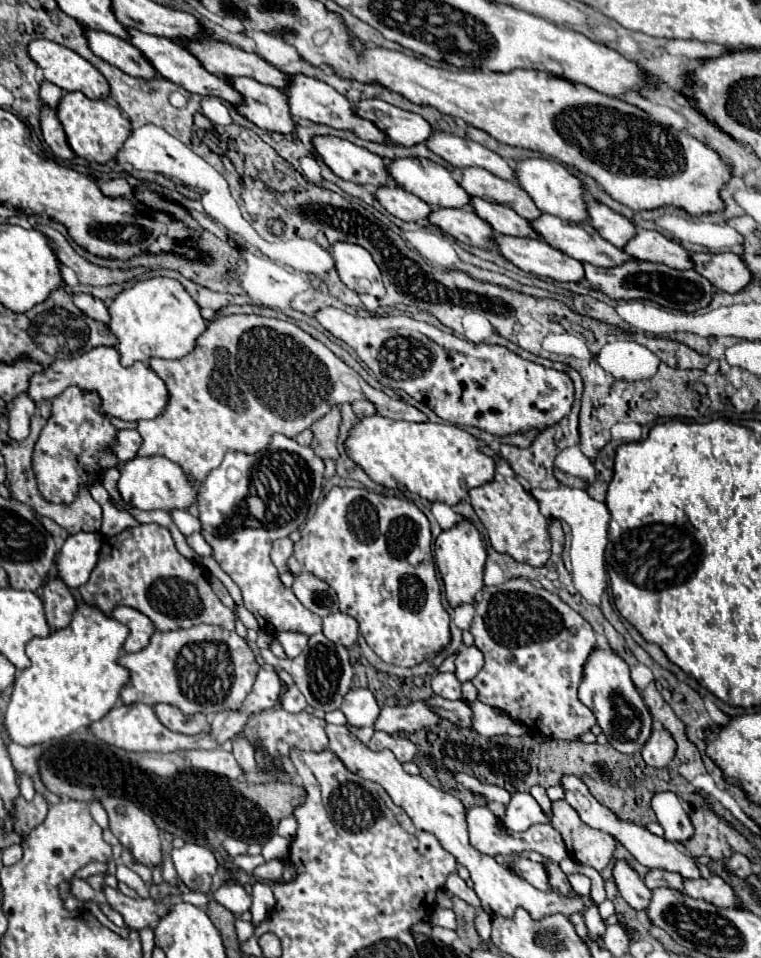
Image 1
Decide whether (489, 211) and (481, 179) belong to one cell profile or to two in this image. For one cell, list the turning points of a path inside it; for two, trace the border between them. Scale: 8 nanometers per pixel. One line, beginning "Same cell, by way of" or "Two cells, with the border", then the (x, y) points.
Two cells, with the border (470, 197), (483, 198), (483, 200), (511, 207), (519, 216), (529, 220)

